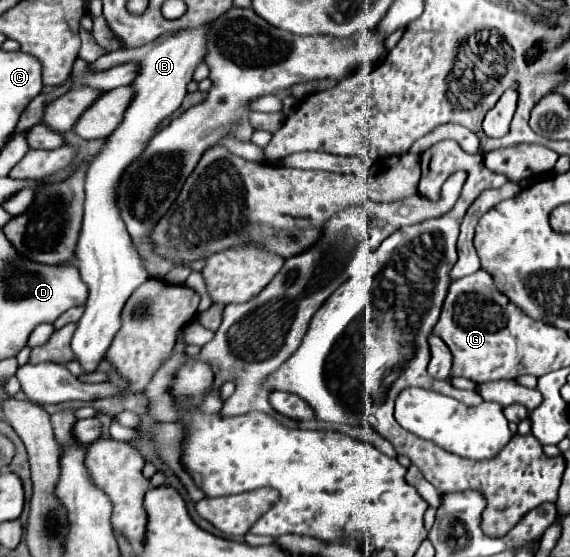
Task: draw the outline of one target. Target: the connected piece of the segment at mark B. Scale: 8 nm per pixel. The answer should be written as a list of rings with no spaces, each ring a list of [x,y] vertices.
[[[208,24],[198,28],[186,28],[180,32],[162,34],[154,42],[134,48],[134,50],[116,50],[100,56],[90,64],[92,72],[102,72],[124,62],[138,62],[140,70],[132,86],[136,88],[136,96],[128,106],[122,124],[106,138],[106,146],[96,156],[86,172],[86,202],[84,202],[84,224],[80,232],[80,240],[76,246],[76,260],[82,280],[86,282],[90,296],[86,302],[84,316],[78,320],[74,336],[72,336],[72,352],[84,374],[90,374],[102,362],[106,350],[110,348],[112,338],[120,330],[120,314],[124,302],[132,296],[132,292],[150,278],[146,268],[142,266],[140,254],[136,252],[128,230],[120,218],[116,206],[116,186],[124,168],[140,156],[140,150],[154,136],[158,124],[176,112],[188,94],[186,86],[192,82],[194,70],[204,62],[206,56],[206,30]]]

